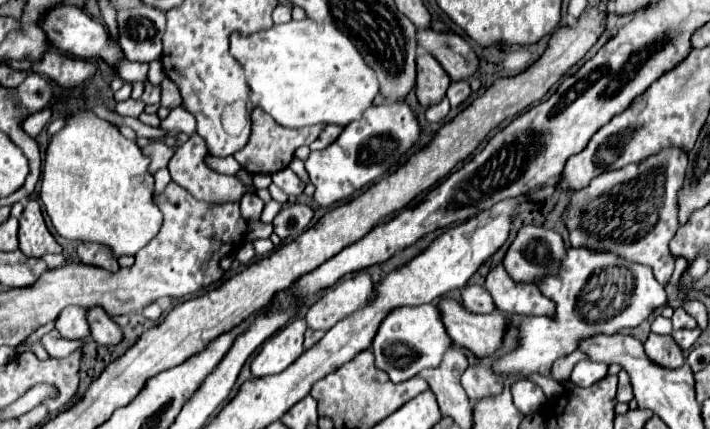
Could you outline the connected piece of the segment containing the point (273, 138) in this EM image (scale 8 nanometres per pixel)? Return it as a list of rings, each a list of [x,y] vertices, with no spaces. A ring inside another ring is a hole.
[[[261,107],[253,109],[251,121],[253,121],[251,139],[247,141],[247,147],[243,147],[241,151],[234,154],[234,158],[249,173],[269,173],[269,175],[287,167],[293,159],[295,149],[301,147],[301,145],[311,145],[325,127],[325,125],[313,125],[313,127],[301,127],[301,129],[281,127],[271,115],[265,115],[265,111],[261,111]]]

